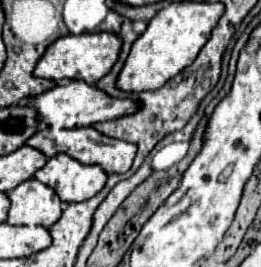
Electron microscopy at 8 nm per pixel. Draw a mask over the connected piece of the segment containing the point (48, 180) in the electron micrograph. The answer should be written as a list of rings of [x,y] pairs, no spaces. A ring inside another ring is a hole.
[[[65,153],[47,159],[45,167],[37,169],[33,177],[51,187],[65,203],[91,199],[107,181],[107,175],[99,165],[81,165]]]

